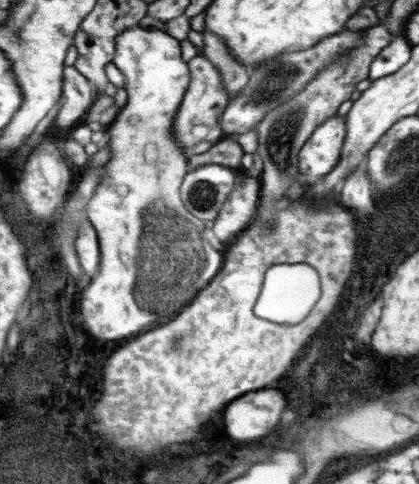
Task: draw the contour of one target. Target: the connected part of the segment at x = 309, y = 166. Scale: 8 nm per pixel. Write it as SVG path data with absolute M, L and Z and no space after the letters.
M338 114L316 127L301 148L301 172L306 176L324 176L338 165L346 138L345 116Z

